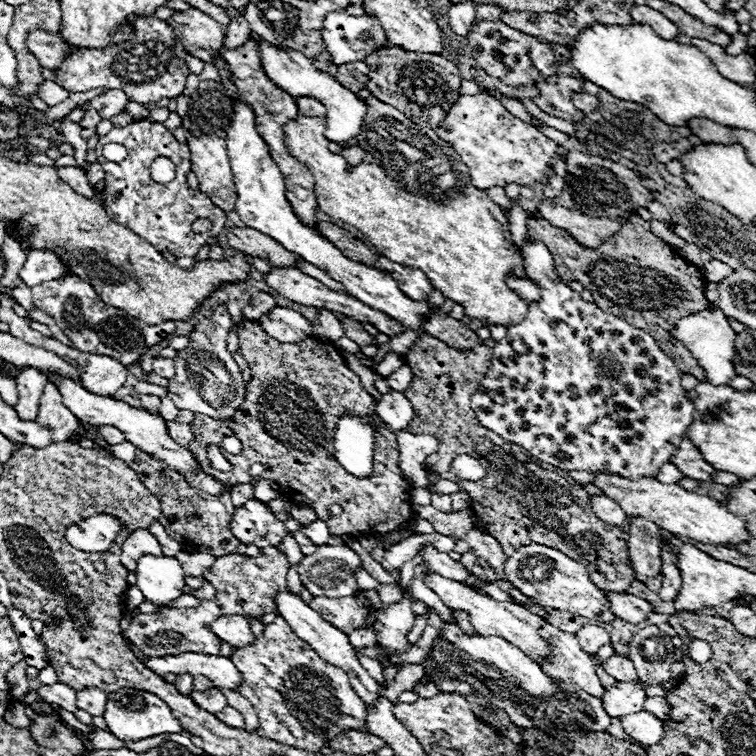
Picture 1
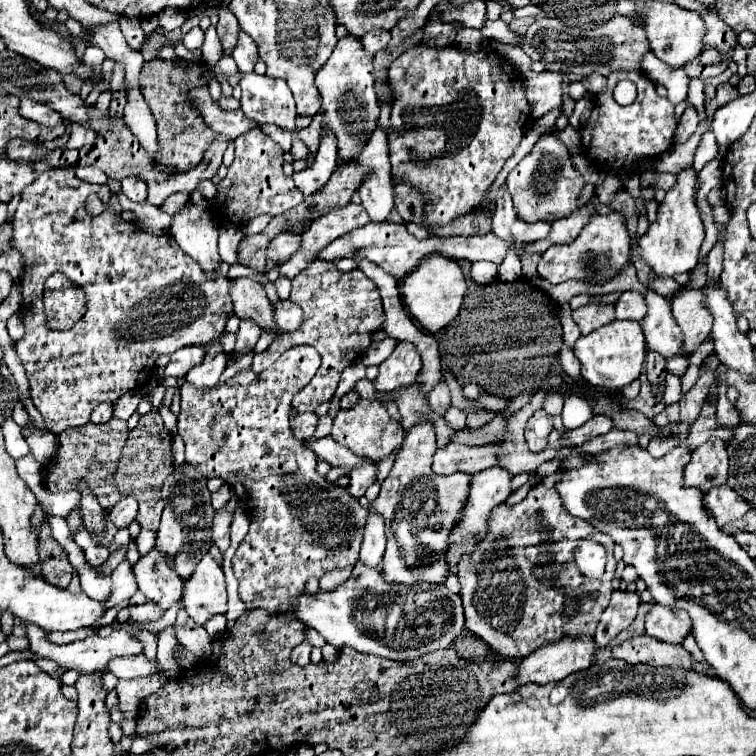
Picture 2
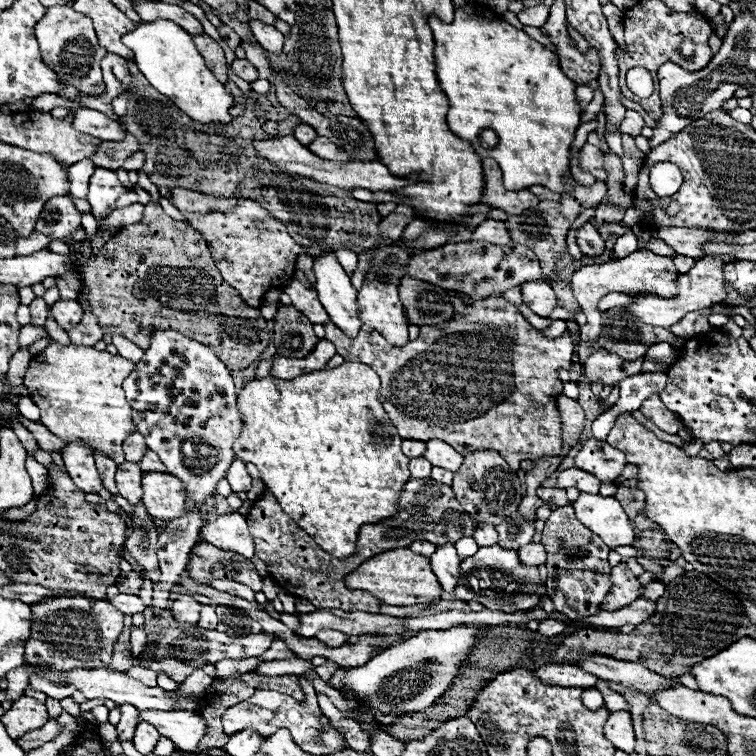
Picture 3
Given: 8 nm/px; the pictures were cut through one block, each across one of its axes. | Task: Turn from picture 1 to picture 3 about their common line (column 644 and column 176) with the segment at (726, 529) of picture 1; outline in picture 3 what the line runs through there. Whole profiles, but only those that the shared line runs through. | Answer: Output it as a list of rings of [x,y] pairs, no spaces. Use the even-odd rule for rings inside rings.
[[[146,472],[142,478],[142,502],[152,518],[170,522],[186,514],[186,486],[172,474]]]

